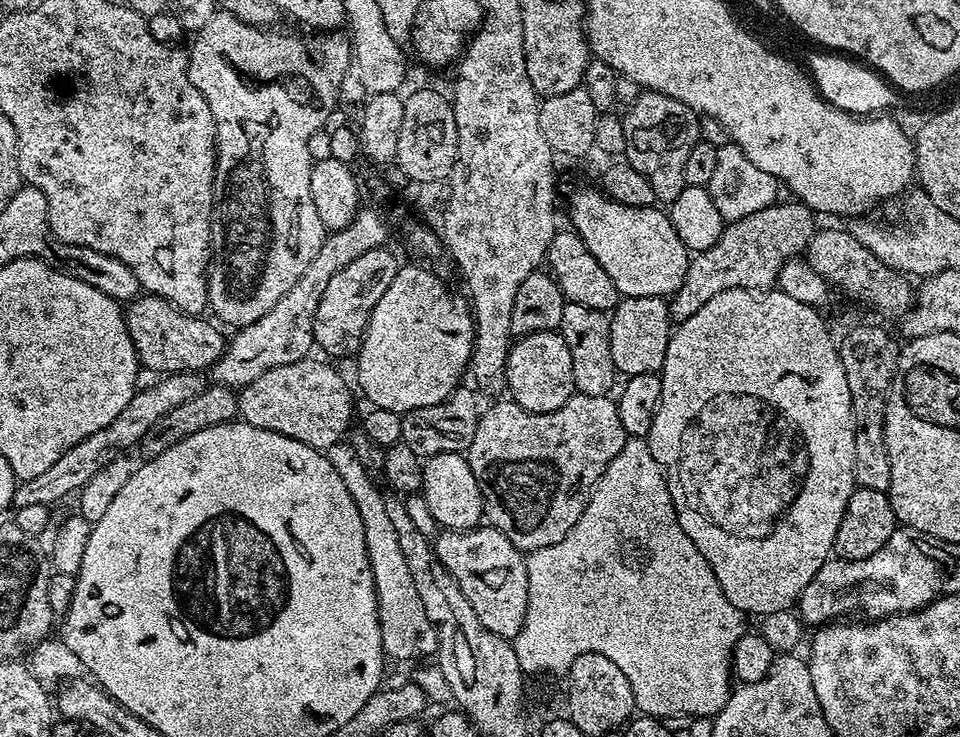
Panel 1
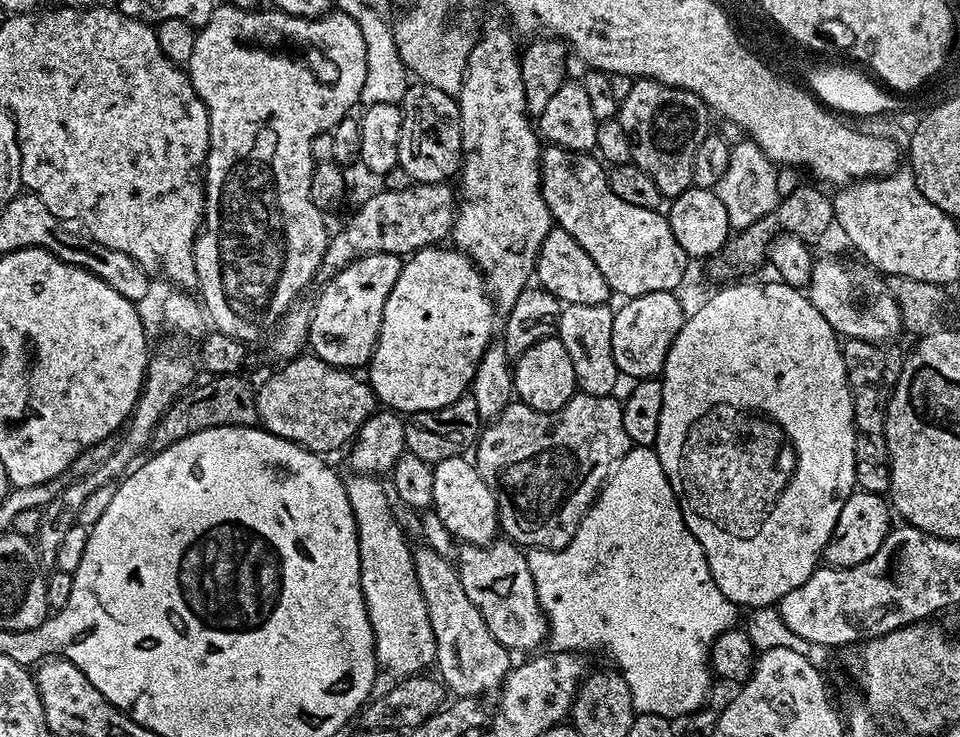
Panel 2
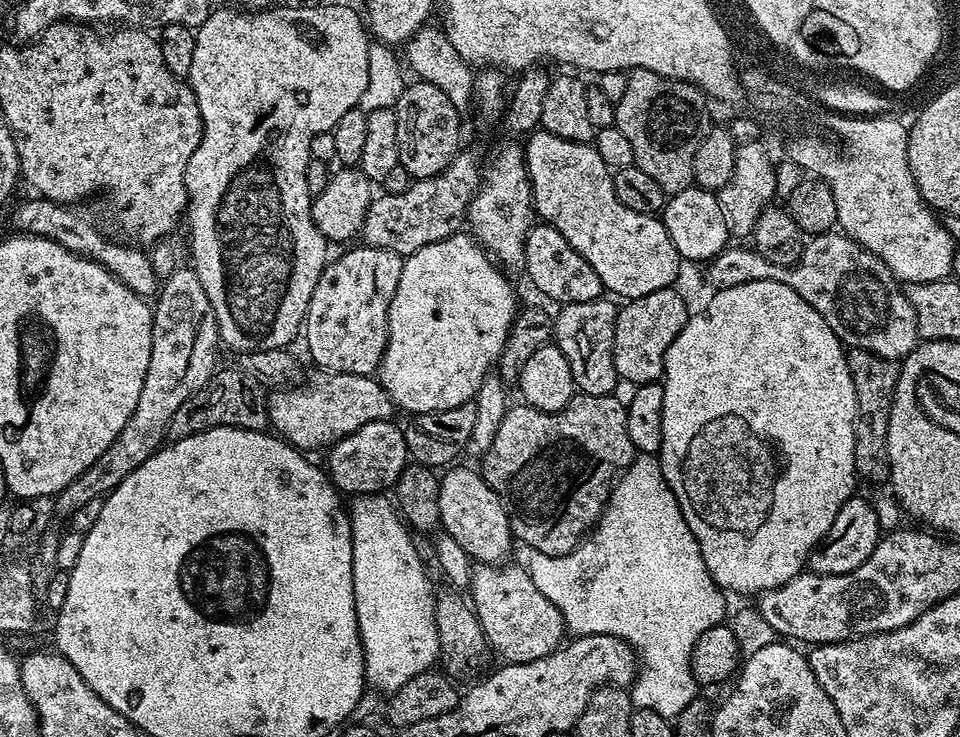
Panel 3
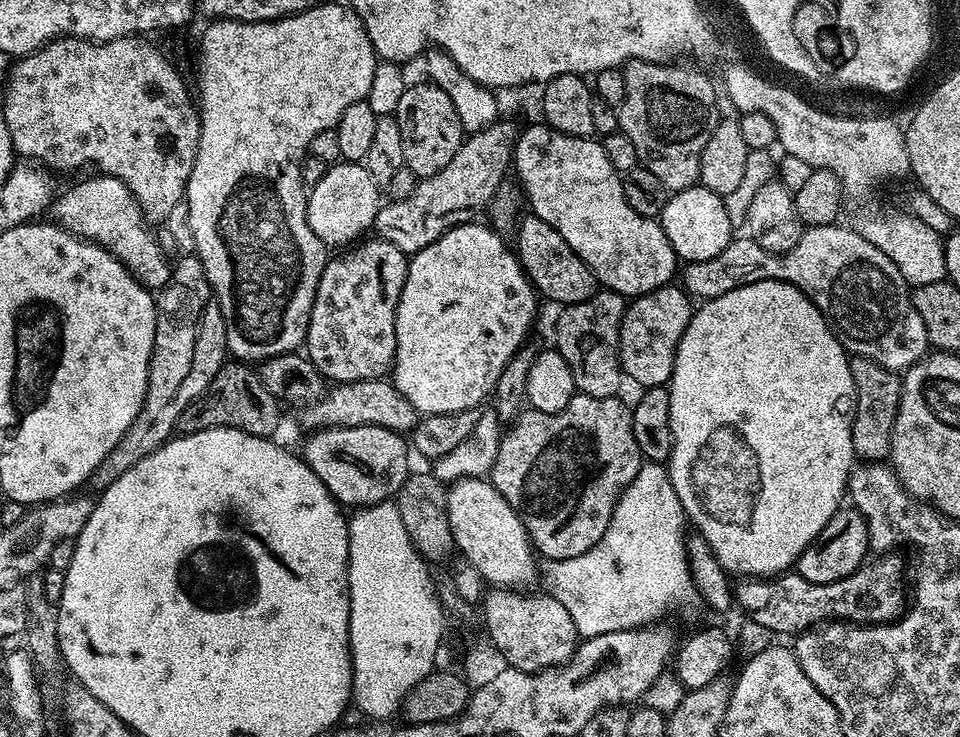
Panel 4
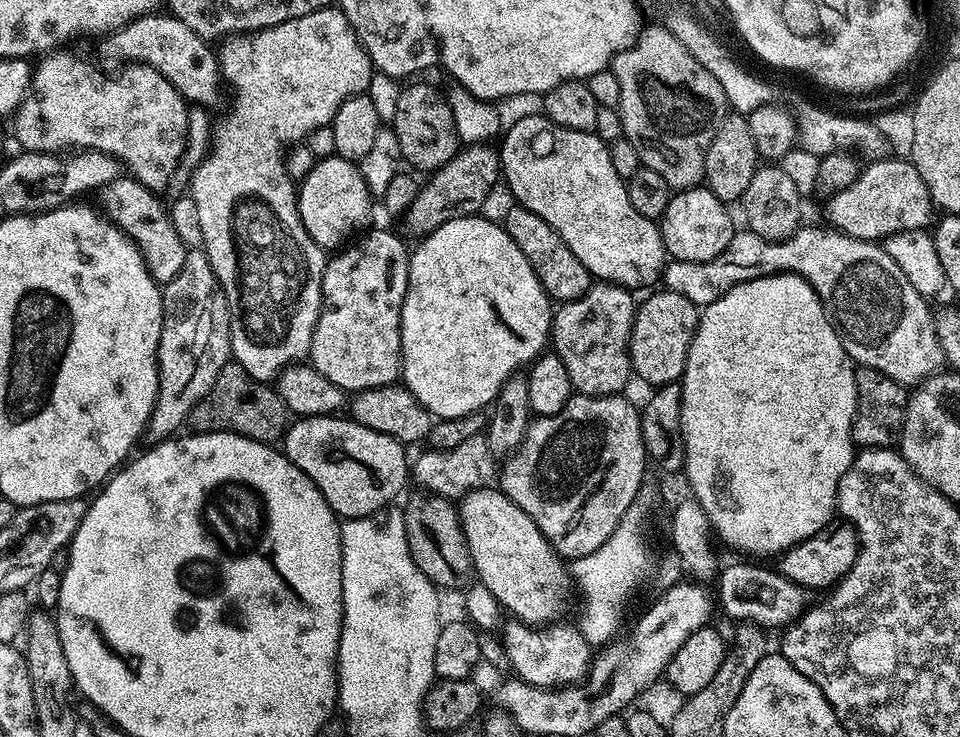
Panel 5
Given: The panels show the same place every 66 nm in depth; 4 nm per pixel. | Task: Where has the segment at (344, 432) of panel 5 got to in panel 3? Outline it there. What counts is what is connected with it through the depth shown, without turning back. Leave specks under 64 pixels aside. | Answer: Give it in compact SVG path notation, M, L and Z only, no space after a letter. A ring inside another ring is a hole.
M392 420L366 422L366 426L344 436L337 444L331 445L327 452L326 471L332 483L341 493L352 496L387 493L396 485L402 470L410 463L404 429Z

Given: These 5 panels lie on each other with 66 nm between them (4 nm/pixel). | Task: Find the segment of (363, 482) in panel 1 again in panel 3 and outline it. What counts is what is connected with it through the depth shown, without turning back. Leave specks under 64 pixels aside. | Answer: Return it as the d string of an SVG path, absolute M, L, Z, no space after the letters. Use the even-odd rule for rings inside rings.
M387 495L352 496L348 521L352 531L354 562L354 604L364 647L364 679L383 694L398 691L410 678L429 671L441 655L438 630L435 626L436 596L428 596L428 572L420 561L420 552L412 548L413 533L404 523L395 503Z

